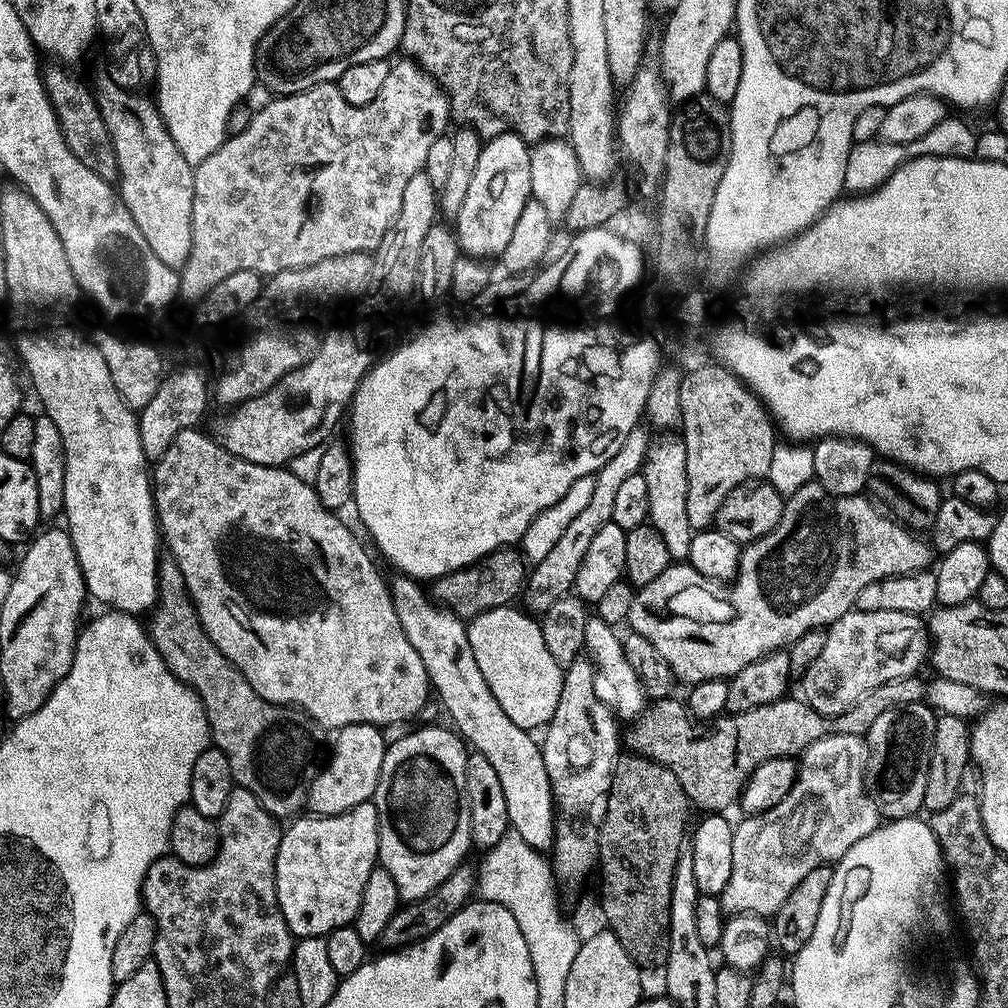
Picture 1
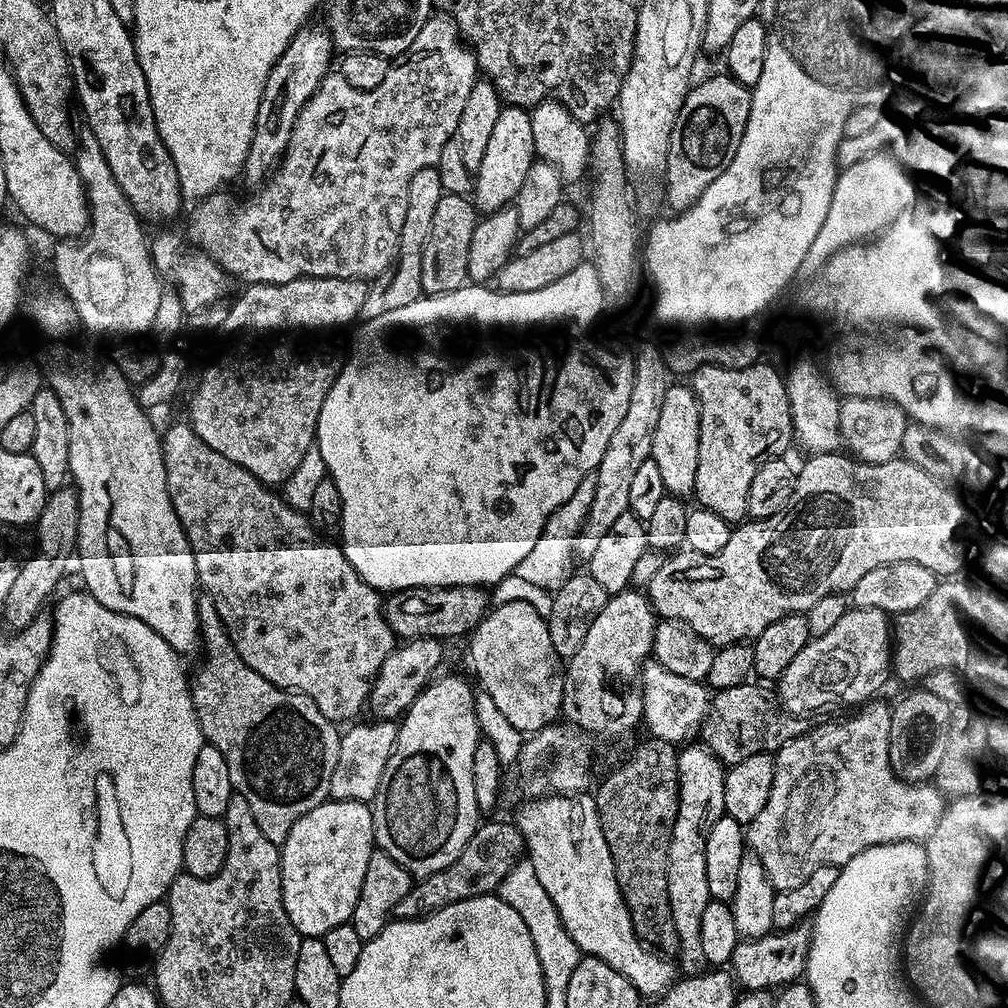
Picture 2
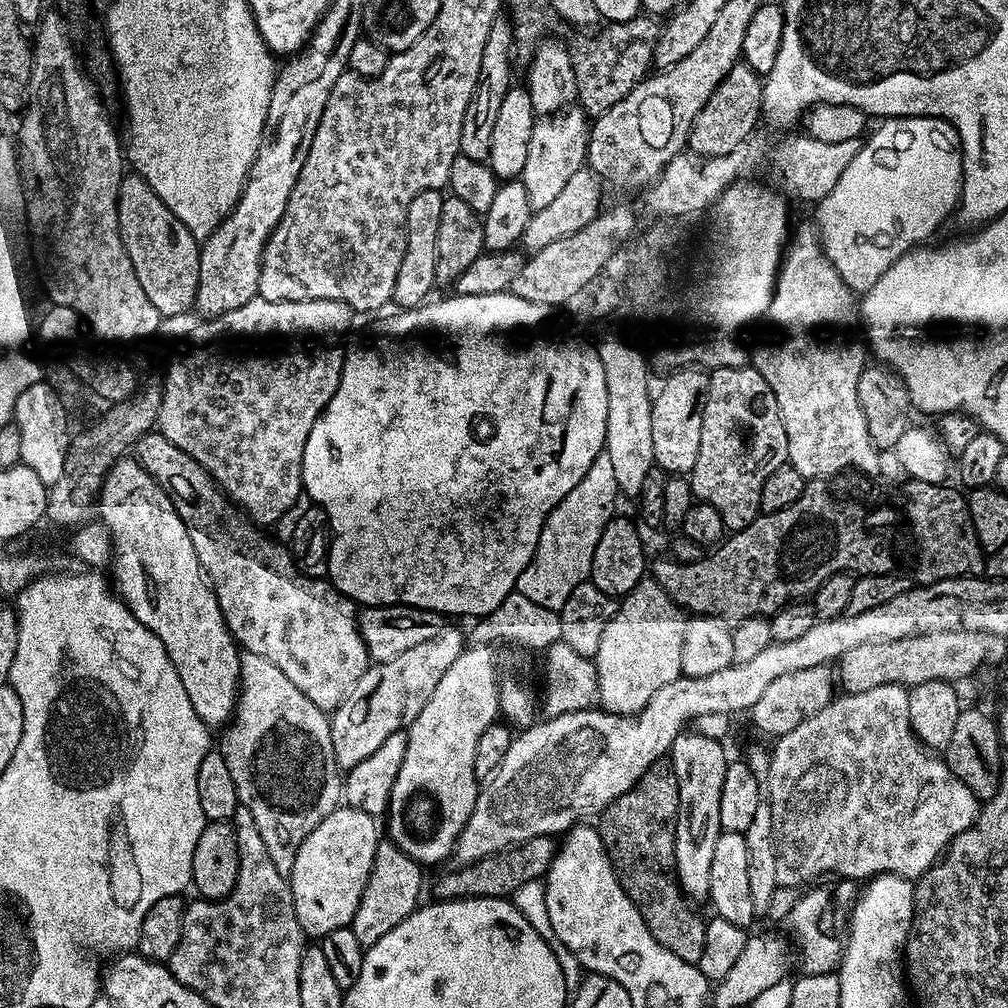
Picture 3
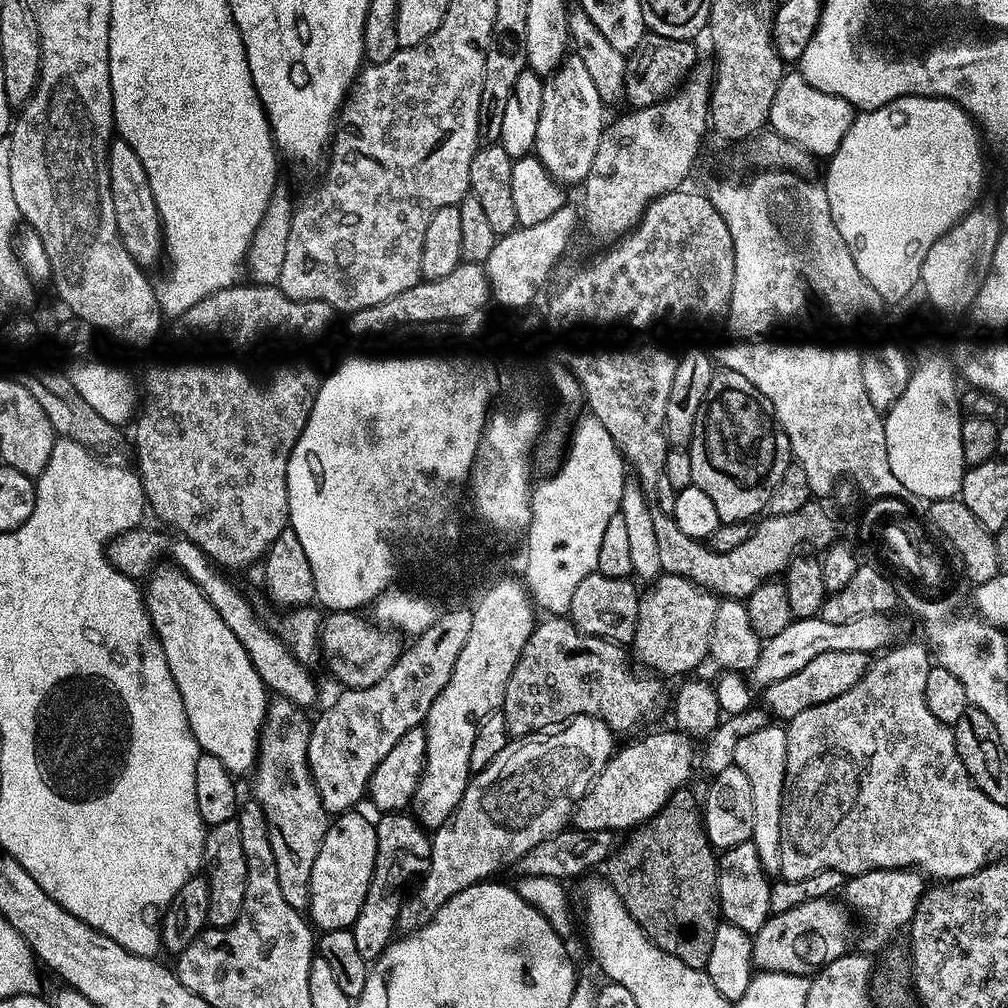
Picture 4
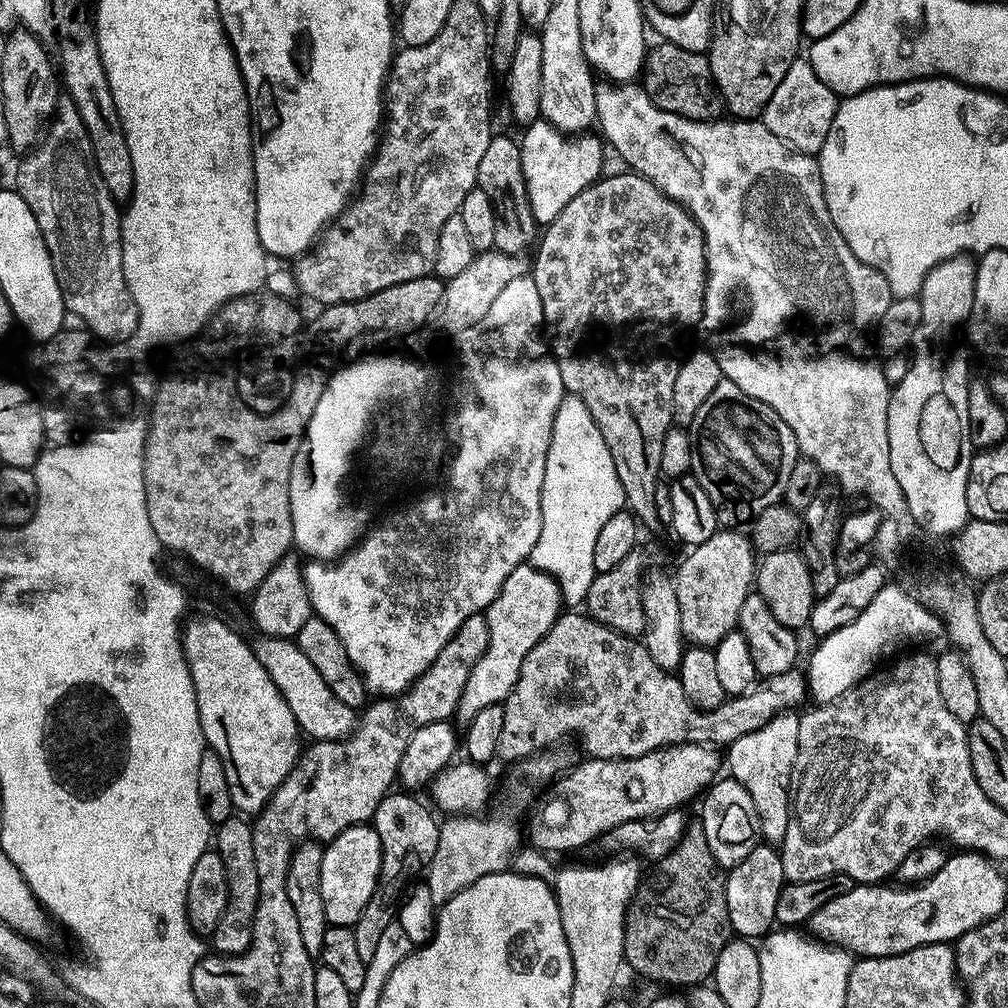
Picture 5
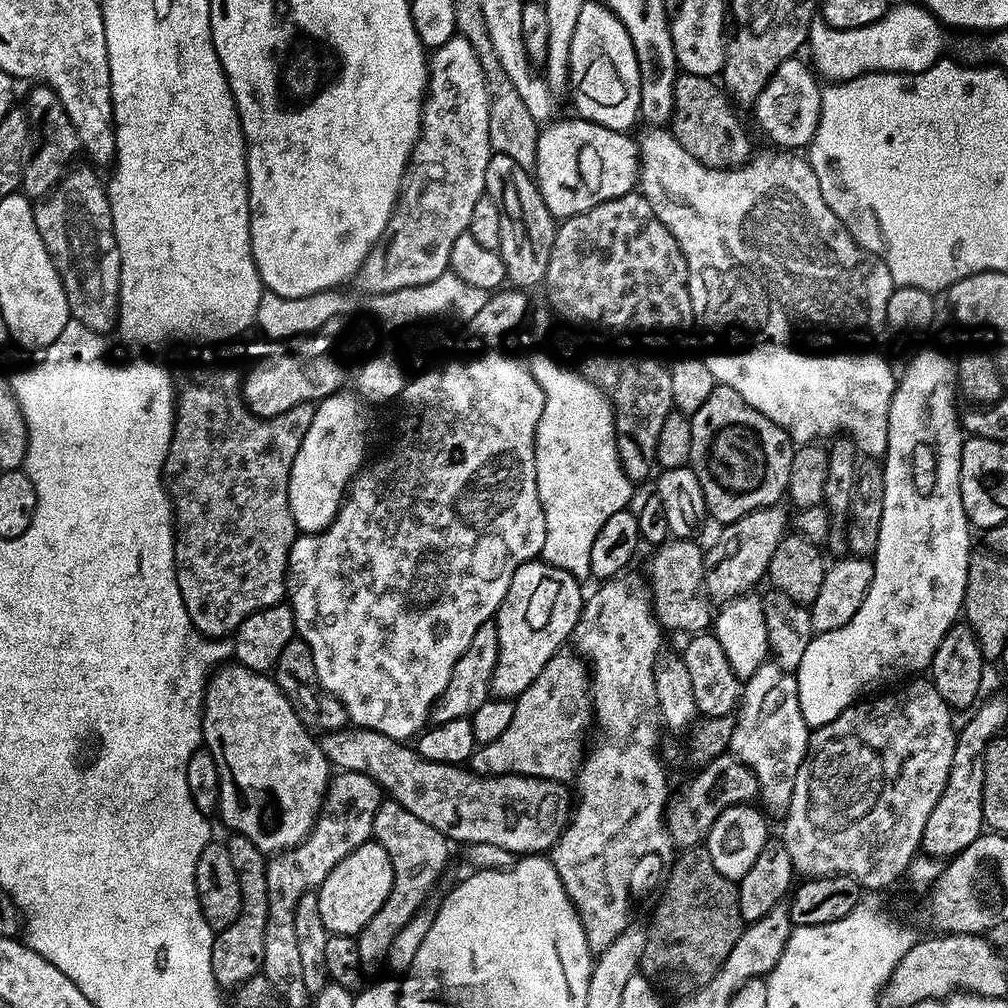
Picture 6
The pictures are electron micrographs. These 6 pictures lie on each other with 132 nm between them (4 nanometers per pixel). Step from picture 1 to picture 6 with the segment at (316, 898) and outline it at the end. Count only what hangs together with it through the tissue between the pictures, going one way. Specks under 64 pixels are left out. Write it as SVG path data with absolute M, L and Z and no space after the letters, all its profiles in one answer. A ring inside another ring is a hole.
M369 842L350 850L350 854L346 854L346 858L342 858L342 862L324 876L315 893L326 930L330 934L359 936L366 922L382 910L382 902L386 902L393 882L394 866L390 862L390 854L386 854L381 844Z

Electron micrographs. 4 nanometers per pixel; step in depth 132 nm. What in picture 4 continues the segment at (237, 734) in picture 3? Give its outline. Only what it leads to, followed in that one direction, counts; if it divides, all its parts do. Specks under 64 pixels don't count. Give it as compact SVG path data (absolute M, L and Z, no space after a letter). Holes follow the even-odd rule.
M276 698L269 703L268 715L260 729L260 750L256 753L256 767L251 773L251 795L262 806L264 823L268 825L270 846L274 850L276 863L276 891L282 894L284 903L294 906L294 910L303 913L310 902L310 874L314 870L314 858L328 833L330 813L324 809L320 789L308 765L308 747L312 724L310 716L303 707L290 700Z

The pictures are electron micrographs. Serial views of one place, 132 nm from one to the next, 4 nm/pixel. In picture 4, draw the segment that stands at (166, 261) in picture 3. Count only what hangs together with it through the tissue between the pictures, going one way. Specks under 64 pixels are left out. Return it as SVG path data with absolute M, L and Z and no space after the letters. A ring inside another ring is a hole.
M116 138L108 145L107 177L110 178L114 222L118 228L120 241L137 264L147 266L154 263L162 254L160 215L142 162L125 140Z

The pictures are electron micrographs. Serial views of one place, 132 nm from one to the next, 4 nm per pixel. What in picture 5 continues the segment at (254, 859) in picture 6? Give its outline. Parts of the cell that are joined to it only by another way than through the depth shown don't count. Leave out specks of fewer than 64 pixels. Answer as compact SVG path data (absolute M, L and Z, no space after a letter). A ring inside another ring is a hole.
M233 814L230 818L215 825L214 851L222 858L222 866L226 866L228 901L218 926L211 934L210 944L212 943L216 947L213 949L221 956L239 956L252 945L252 919L256 913L258 894L260 893L258 866L254 866L251 823L247 819Z

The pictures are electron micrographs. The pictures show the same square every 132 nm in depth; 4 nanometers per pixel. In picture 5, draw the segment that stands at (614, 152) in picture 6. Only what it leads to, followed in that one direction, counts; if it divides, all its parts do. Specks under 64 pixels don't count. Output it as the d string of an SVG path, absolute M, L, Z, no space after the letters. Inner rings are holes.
M537 118L523 132L524 137L518 140L520 175L524 181L524 192L528 195L528 210L531 219L536 219L540 226L547 226L558 218L558 214L562 214L562 210L566 210L566 202L570 202L570 198L578 198L582 190L601 179L605 171L605 145L599 135L565 134L543 118Z

